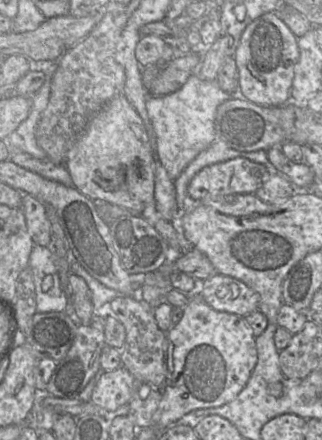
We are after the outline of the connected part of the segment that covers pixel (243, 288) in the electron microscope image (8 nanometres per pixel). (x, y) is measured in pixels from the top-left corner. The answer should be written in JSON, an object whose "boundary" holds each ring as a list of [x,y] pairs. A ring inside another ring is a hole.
{"boundary":[[[218,273],[199,282],[195,293],[219,312],[246,316],[259,308],[257,292],[236,278]]]}

